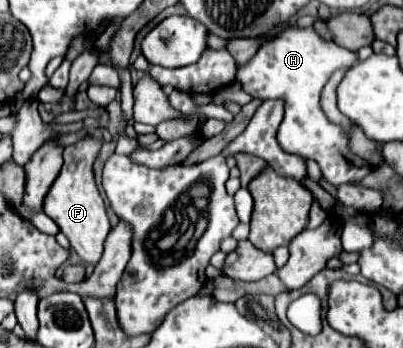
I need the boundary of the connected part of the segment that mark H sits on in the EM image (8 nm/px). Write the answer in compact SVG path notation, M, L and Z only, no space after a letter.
M284 28L278 40L262 44L252 62L240 68L236 80L242 82L242 90L260 100L284 100L284 120L277 132L277 141L288 154L314 158L322 170L322 176L338 186L342 182L358 182L370 174L370 160L352 154L350 130L334 124L326 118L320 106L320 92L336 70L348 70L358 62L358 54L340 48L334 42L324 40L314 28Z

